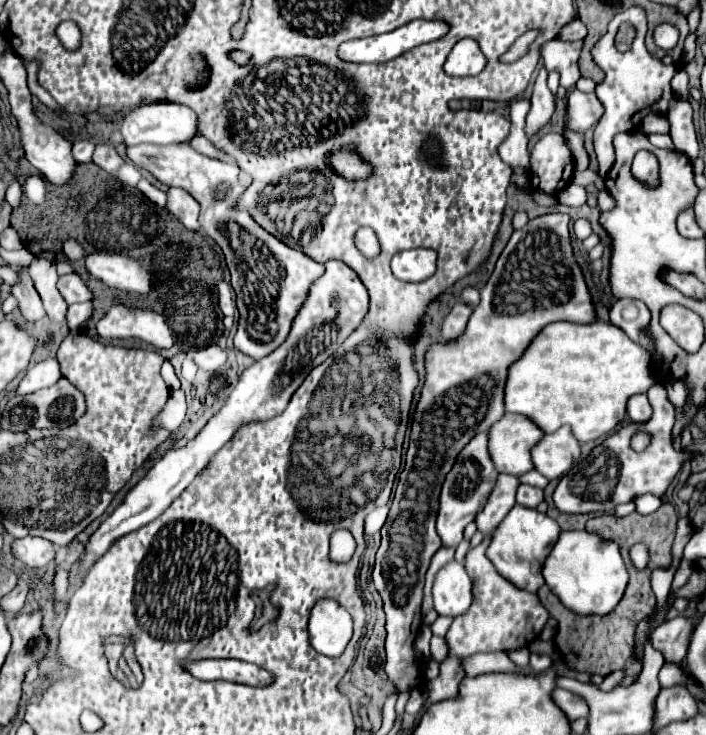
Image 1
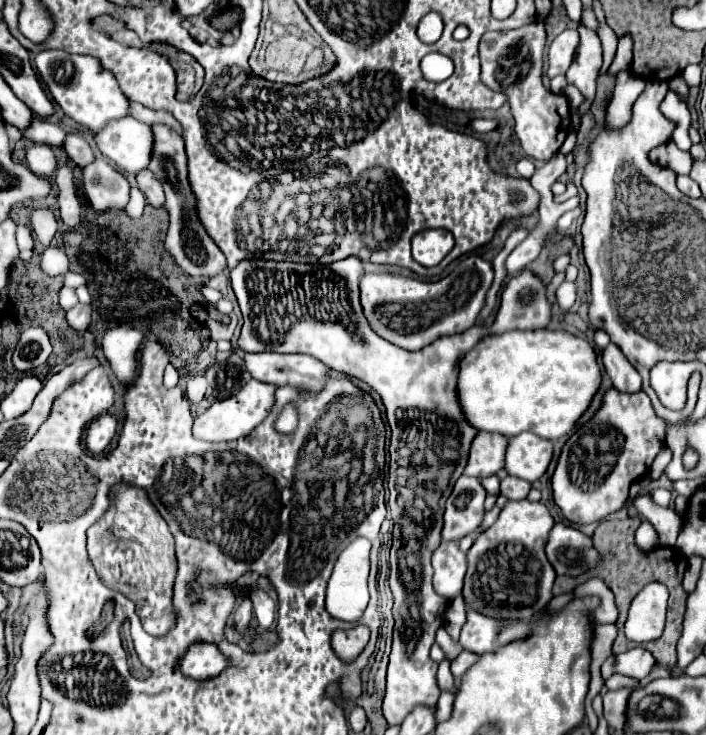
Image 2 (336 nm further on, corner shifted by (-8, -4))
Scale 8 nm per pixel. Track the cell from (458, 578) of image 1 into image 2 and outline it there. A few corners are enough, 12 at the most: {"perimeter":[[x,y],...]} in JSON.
{"perimeter":[[456,541],[432,555],[434,589],[448,601],[464,587],[466,555]]}

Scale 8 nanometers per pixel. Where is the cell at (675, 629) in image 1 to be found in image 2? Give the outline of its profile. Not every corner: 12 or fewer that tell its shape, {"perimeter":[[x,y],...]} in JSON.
{"perimeter":[[648,649],[610,655],[602,679],[620,673],[644,679],[656,659]]}

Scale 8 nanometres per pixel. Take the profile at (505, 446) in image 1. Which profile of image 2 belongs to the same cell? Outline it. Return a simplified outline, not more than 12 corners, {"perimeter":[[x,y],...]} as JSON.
{"perimeter":[[480,431],[464,473],[480,479],[504,469],[508,437]]}

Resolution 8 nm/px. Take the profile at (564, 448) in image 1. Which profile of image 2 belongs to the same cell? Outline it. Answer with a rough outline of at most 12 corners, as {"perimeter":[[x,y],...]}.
{"perimeter":[[534,433],[510,439],[506,471],[538,481],[554,445]]}

